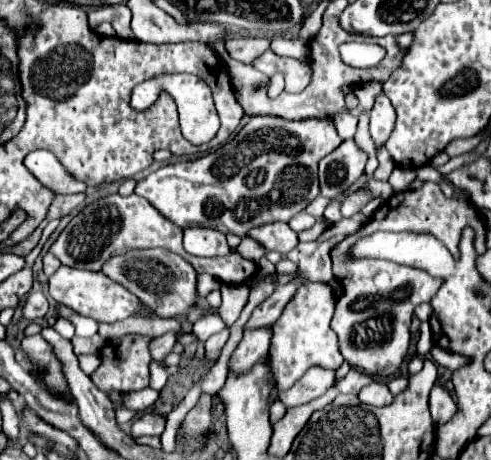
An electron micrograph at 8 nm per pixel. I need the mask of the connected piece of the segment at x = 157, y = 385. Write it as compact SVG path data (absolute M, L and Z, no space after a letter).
M153 361L153 363L151 363L151 383L149 383L149 387L151 387L151 389L155 389L155 391L161 391L161 389L165 387L165 383L167 383L167 377L169 377L169 375L182 372L182 368L161 367L161 365L157 365L157 363Z

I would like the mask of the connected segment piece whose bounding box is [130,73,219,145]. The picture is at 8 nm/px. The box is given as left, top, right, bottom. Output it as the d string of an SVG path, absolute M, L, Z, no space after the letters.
M187 73L153 77L134 87L130 105L137 111L144 111L151 107L162 92L169 93L175 99L175 103L179 107L179 115L181 115L181 133L187 141L191 141L193 145L203 145L215 137L215 133L219 131L219 115L217 115L217 109L213 105L211 89L199 77L187 75Z

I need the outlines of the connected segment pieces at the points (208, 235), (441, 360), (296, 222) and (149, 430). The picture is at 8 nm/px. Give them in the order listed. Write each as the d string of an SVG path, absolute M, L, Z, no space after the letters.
M187 227L183 245L189 253L199 257L217 257L229 251L225 233L219 233L217 229L209 229L209 227Z
M431 347L429 355L431 355L431 359L435 359L435 363L439 367L445 367L449 371L455 371L455 369L465 365L465 357L459 357L455 353L447 353L445 349L439 349L439 347Z
M299 213L299 215L295 215L291 221L289 221L289 226L296 233L300 233L309 227L313 227L313 217L309 215L309 213Z
M145 411L141 417L137 417L131 423L131 437L141 437L141 435L157 435L161 437L165 429L165 415L157 411Z

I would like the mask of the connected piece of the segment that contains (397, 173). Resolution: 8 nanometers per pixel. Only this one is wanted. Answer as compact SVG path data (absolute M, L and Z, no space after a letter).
M395 167L391 177L389 177L389 185L393 187L395 193L399 191L405 191L409 187L409 183L416 179L417 172L416 169L401 169L401 167Z

